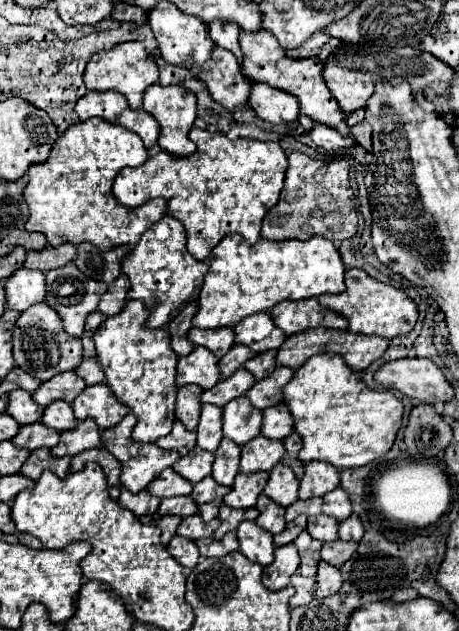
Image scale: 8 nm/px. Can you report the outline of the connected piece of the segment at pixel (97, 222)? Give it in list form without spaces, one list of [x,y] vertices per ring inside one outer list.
[[[87,119],[67,127],[67,131],[59,133],[47,161],[33,163],[27,171],[29,183],[23,199],[29,207],[29,219],[25,229],[43,233],[53,247],[61,243],[79,245],[83,241],[99,249],[135,245],[143,231],[165,215],[167,203],[159,197],[139,207],[125,207],[115,199],[111,183],[121,167],[137,167],[147,157],[147,149],[137,133],[105,119]]]

